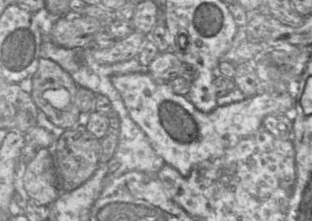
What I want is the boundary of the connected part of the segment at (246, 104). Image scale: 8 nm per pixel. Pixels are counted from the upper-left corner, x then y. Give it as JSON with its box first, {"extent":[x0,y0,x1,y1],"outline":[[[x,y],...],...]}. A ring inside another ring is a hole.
{"extent":[111,72,296,177],"outline":[[[148,72],[114,75],[111,83],[120,93],[130,117],[145,133],[154,151],[163,158],[166,165],[174,167],[184,177],[189,176],[196,164],[222,155],[225,150],[263,128],[266,116],[292,113],[296,103],[288,92],[272,92],[217,106],[213,111],[203,113],[187,96],[174,93],[168,82],[157,82]]]}

